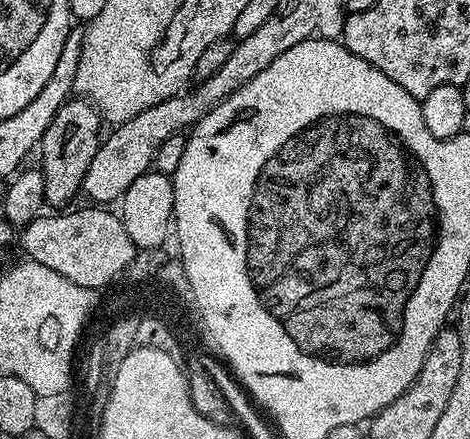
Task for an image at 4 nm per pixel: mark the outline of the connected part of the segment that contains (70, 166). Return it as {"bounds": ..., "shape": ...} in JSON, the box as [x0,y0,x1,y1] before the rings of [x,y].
{"bounds":[39,97,103,208],"shape":[[[70,97],[55,112],[47,132],[41,137],[39,168],[43,172],[45,184],[45,201],[50,207],[65,208],[76,194],[82,193],[81,185],[85,179],[87,168],[91,168],[91,160],[95,160],[95,152],[103,141],[103,119],[92,102],[80,97]]]}

